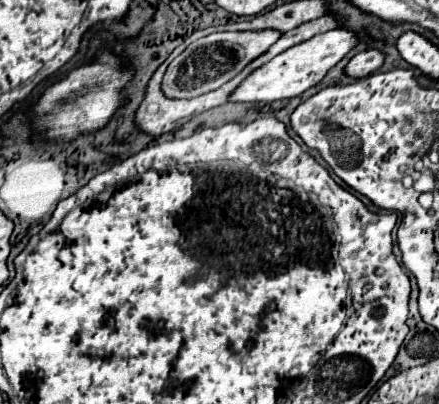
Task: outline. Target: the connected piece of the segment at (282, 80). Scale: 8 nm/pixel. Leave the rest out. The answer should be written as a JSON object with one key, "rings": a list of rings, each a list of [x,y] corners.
{"rings":[[[335,28],[325,34],[317,34],[311,40],[305,40],[297,46],[291,46],[283,54],[275,56],[271,62],[257,68],[243,84],[231,94],[231,102],[273,102],[283,98],[295,98],[305,90],[319,84],[325,74],[359,44],[359,36],[349,28]]]}

